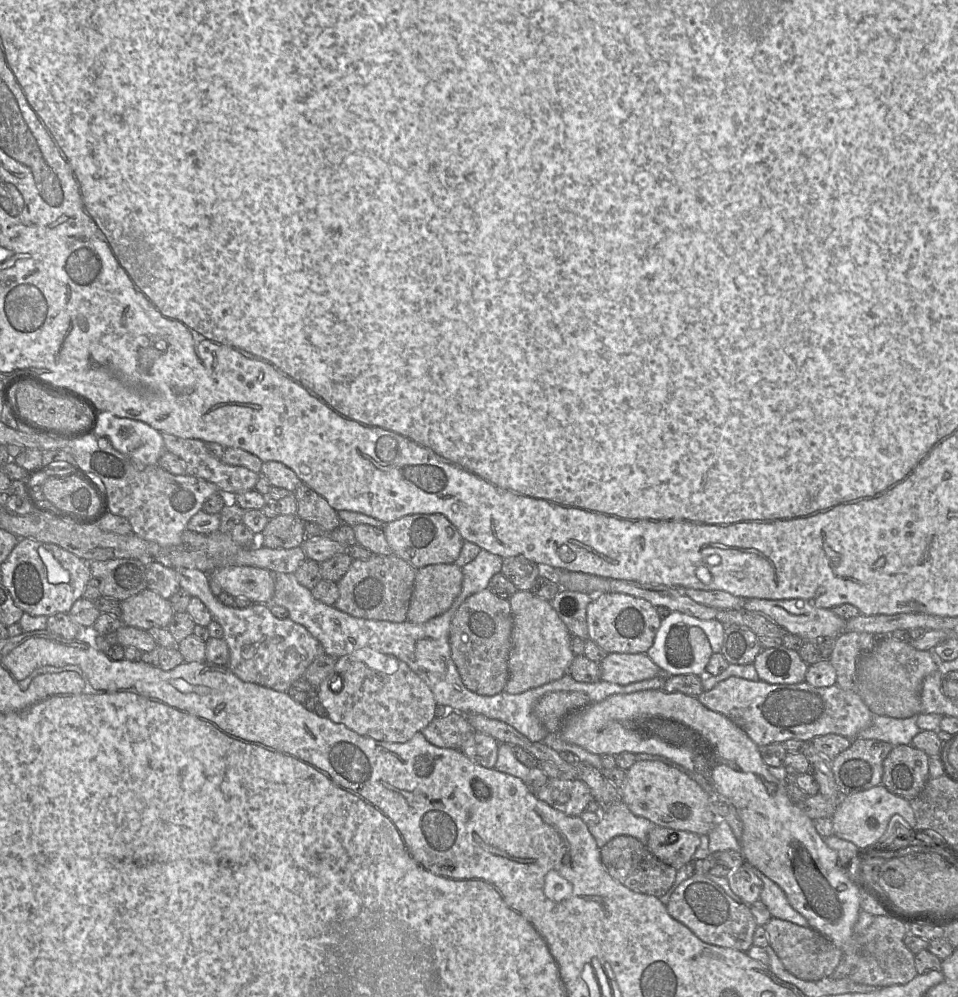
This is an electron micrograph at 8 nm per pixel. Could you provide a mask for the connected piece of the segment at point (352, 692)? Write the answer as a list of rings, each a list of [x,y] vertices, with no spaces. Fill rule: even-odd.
[[[376,650],[337,658],[333,672],[315,693],[331,721],[378,741],[405,743],[436,717],[437,702],[427,684],[405,662]]]

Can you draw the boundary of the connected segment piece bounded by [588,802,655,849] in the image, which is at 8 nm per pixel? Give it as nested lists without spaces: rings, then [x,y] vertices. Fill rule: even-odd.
[[[624,802],[613,806],[607,811],[600,812],[600,821],[593,826],[588,827],[594,837],[597,846],[601,849],[611,839],[620,836],[632,836],[646,845],[649,832],[655,827],[655,824],[646,818],[634,815]]]

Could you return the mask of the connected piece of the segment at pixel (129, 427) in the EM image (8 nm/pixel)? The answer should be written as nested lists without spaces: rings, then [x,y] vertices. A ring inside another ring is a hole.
[[[100,411],[94,434],[106,438],[114,449],[128,456],[136,465],[156,465],[161,455],[167,451],[159,431],[145,422],[118,417],[107,411]]]

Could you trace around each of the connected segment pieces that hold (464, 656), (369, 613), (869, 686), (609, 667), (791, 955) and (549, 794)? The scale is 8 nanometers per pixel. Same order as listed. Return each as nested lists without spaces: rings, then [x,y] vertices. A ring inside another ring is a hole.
[[[489,588],[465,599],[452,618],[449,643],[452,660],[463,684],[470,691],[493,696],[504,691],[509,677],[512,611],[509,600],[493,594]]]
[[[393,553],[353,559],[348,571],[337,582],[339,598],[334,606],[357,618],[404,622],[407,620],[416,571],[414,566]]]
[[[893,637],[878,638],[874,648],[858,662],[856,693],[873,715],[910,718],[920,714],[924,679],[937,670],[937,657],[933,652],[917,650],[909,642]]]
[[[608,653],[599,666],[602,681],[619,685],[628,685],[663,674],[646,653]]]
[[[771,917],[764,927],[768,934],[769,945],[785,968],[799,979],[817,981],[829,977],[842,959],[842,950],[810,926],[803,927],[790,921]]]
[[[549,778],[543,787],[533,793],[568,816],[580,816],[589,803],[595,802],[590,789],[579,778]]]

